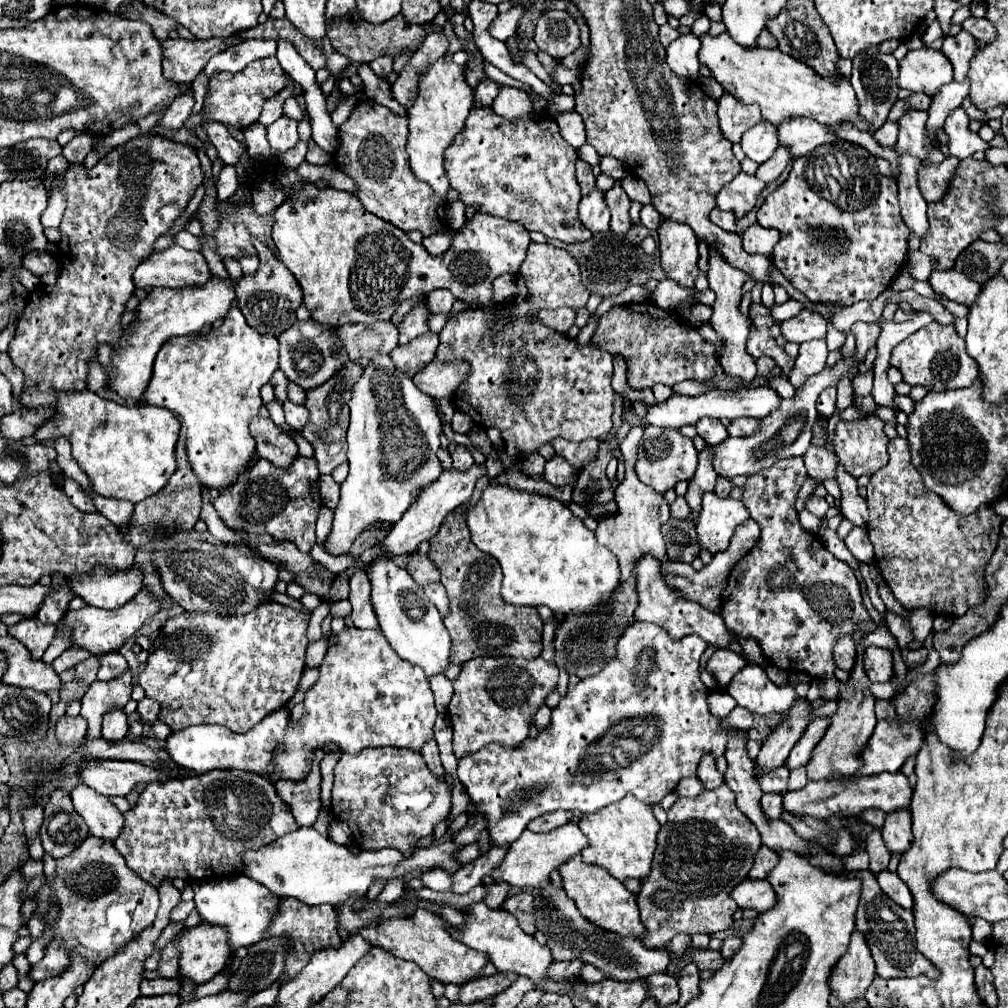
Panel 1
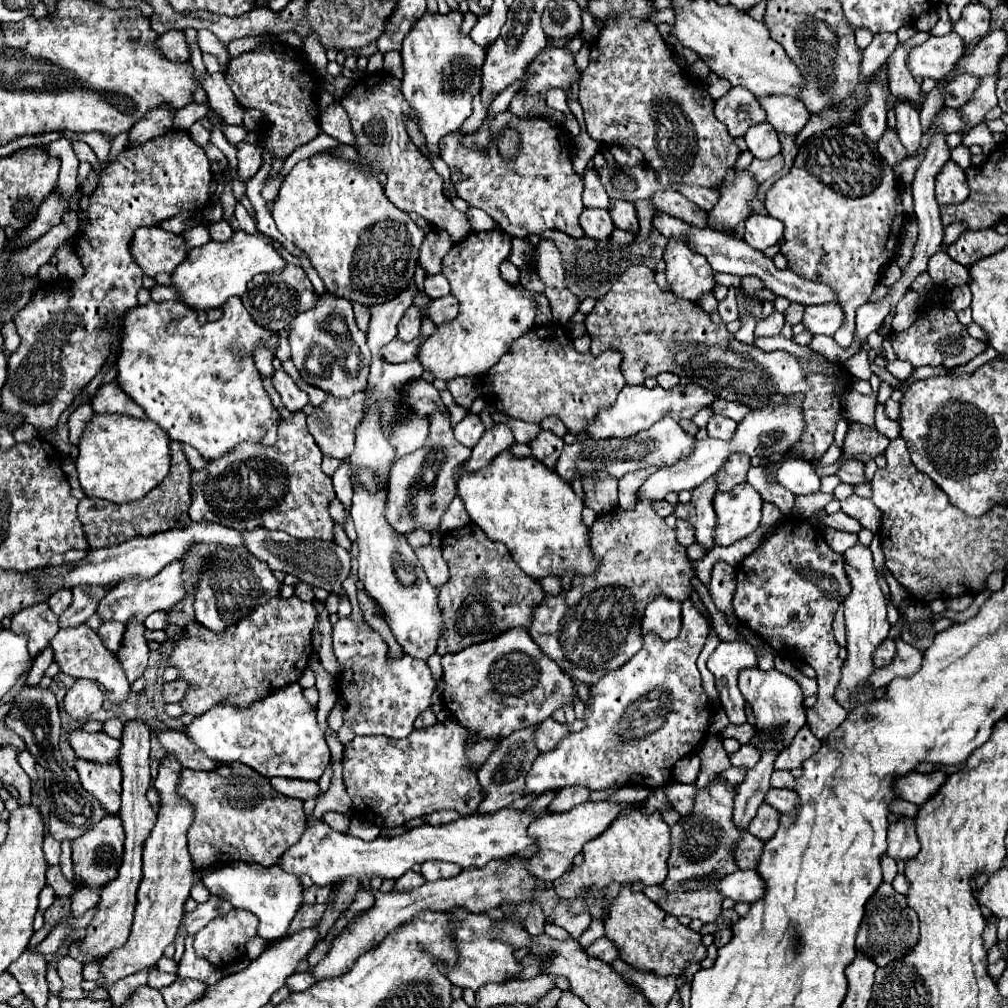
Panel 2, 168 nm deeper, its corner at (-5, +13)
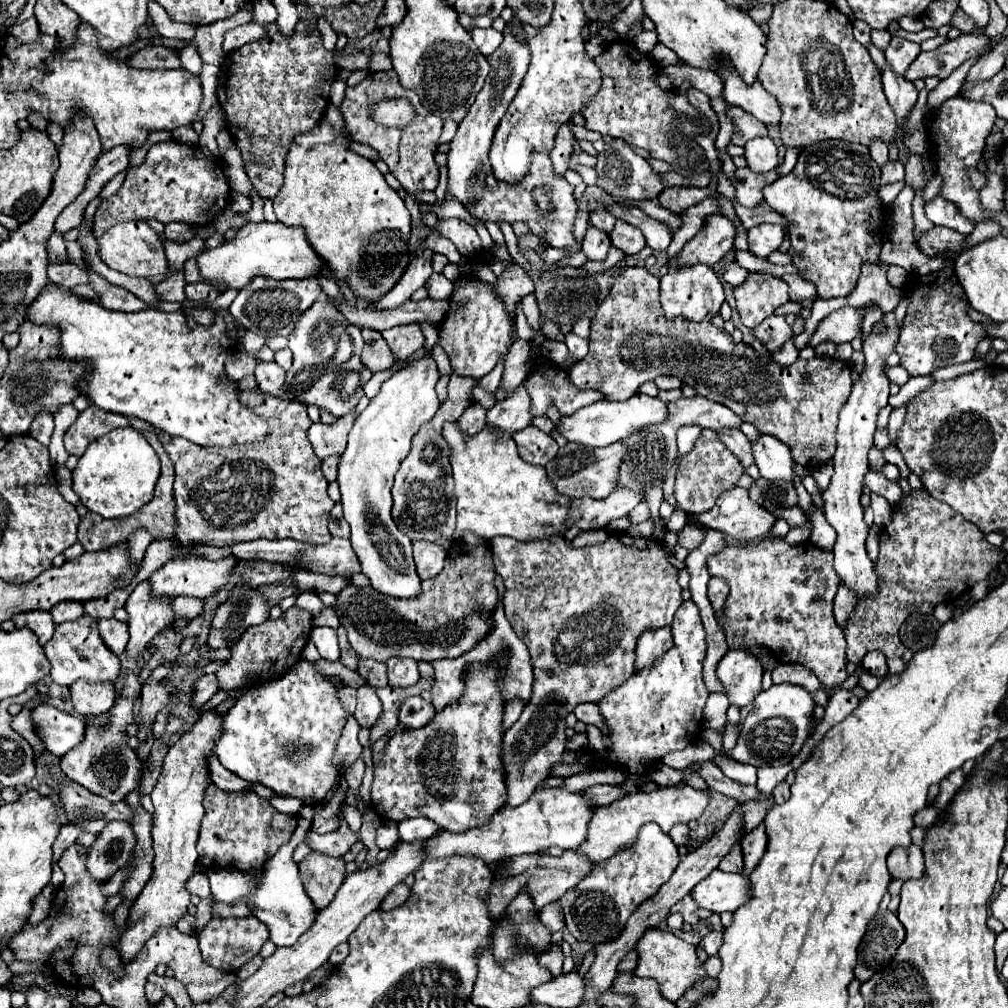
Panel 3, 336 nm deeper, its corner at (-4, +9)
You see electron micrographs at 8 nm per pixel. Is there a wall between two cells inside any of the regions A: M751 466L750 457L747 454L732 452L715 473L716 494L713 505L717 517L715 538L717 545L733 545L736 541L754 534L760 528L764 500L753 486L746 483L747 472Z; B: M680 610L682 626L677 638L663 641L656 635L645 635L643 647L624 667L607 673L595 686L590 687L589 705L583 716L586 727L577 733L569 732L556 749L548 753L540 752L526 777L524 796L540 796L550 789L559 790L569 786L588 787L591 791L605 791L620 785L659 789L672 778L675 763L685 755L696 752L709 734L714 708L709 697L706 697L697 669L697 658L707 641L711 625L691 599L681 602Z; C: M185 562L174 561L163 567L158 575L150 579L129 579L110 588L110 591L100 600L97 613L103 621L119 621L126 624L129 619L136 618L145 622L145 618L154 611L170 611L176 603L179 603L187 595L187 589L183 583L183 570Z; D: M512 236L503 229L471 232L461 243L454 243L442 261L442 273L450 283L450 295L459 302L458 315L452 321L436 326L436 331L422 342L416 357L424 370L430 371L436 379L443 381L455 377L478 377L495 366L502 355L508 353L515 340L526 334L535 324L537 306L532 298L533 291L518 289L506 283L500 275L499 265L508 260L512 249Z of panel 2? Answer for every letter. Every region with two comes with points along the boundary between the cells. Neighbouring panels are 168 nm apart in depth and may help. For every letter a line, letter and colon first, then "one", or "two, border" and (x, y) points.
A: two, border (745, 482), (737, 484), (731, 490), (716, 492)
B: one
C: one
D: one

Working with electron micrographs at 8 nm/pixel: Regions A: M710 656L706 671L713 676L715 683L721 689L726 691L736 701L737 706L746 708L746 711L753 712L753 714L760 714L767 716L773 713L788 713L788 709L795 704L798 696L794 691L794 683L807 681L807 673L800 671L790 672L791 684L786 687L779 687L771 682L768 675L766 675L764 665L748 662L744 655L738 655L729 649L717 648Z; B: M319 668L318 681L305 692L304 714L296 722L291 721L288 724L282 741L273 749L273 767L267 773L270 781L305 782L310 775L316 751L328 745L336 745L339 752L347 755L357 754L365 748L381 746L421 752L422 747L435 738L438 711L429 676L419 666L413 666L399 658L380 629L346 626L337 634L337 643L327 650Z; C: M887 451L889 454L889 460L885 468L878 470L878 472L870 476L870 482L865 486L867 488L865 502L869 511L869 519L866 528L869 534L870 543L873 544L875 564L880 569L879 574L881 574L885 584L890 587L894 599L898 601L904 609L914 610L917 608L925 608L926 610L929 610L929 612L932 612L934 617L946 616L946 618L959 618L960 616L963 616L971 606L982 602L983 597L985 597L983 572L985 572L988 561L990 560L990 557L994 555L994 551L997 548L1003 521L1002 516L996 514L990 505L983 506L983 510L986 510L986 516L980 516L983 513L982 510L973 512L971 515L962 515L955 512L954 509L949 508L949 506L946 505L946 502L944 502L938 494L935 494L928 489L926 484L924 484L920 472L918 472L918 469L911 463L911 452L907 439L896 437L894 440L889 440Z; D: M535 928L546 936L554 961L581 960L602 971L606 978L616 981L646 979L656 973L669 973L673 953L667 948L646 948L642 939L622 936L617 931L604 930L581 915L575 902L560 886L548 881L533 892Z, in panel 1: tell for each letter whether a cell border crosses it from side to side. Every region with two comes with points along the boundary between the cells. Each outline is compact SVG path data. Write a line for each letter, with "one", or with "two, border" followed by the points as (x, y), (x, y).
A: two, border (747, 661), (734, 675), (723, 689)
B: one
C: one
D: one

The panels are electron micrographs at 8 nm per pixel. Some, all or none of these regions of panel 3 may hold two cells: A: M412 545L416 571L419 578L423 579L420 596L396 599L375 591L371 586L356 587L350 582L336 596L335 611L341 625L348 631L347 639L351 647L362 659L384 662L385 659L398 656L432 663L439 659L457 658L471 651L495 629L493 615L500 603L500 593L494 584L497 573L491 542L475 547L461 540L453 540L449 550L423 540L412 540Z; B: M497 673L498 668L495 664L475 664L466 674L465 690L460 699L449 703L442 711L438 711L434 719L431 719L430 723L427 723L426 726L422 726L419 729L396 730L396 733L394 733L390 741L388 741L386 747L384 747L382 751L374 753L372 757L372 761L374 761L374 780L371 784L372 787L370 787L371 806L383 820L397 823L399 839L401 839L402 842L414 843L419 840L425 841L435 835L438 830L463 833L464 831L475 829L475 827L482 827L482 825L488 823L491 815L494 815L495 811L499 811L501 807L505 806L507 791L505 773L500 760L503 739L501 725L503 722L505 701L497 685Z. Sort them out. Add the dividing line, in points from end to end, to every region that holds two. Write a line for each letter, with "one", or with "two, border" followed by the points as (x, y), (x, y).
A: two, border (447, 550), (440, 572), (431, 578), (423, 580)
B: two, border (397, 824), (403, 818), (426, 816), (440, 829)

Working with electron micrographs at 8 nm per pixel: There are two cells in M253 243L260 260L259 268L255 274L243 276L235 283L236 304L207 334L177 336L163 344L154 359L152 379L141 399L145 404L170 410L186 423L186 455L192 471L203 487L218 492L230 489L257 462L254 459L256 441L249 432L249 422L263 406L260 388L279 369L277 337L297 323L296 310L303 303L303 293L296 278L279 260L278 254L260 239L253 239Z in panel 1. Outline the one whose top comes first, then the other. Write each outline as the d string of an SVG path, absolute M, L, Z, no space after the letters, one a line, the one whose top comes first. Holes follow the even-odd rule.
M253 239L259 258L255 274L243 276L235 283L235 303L244 319L258 333L280 336L297 323L296 310L303 303L303 293L292 272L279 260L278 254L264 245L260 239Z
M233 305L228 310L226 317L220 320L217 327L213 327L207 334L190 334L186 336L177 336L170 338L165 342L160 348L160 351L154 359L152 379L144 391L144 397L141 401L145 404L151 406L158 406L161 408L166 408L173 412L174 415L177 415L178 419L182 419L186 423L187 435L186 435L186 455L188 455L188 460L190 461L192 471L196 475L196 478L201 482L203 487L209 488L209 490L218 490L218 492L225 492L226 489L230 489L238 479L241 479L245 472L250 471L252 465L257 462L254 459L254 454L256 454L256 441L252 438L252 435L249 432L249 422L254 417L257 416L261 406L263 406L260 388L264 386L269 380L271 380L272 375L278 368L278 339L275 336L269 334L262 334L256 332L253 328L250 328L244 315L240 311L240 308L237 308L237 305Z

